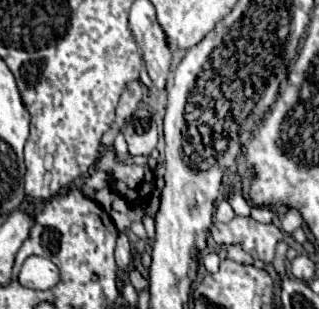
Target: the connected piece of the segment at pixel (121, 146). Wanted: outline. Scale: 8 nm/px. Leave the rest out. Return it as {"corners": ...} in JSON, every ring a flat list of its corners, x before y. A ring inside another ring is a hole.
{"corners":[[122,128,117,134,117,138,115,138,115,142,113,142,113,146,115,146,115,152,117,152,117,156,123,160,123,162,127,162,127,164,146,164,149,156,132,156,127,152,127,142,124,136,124,129]]}

